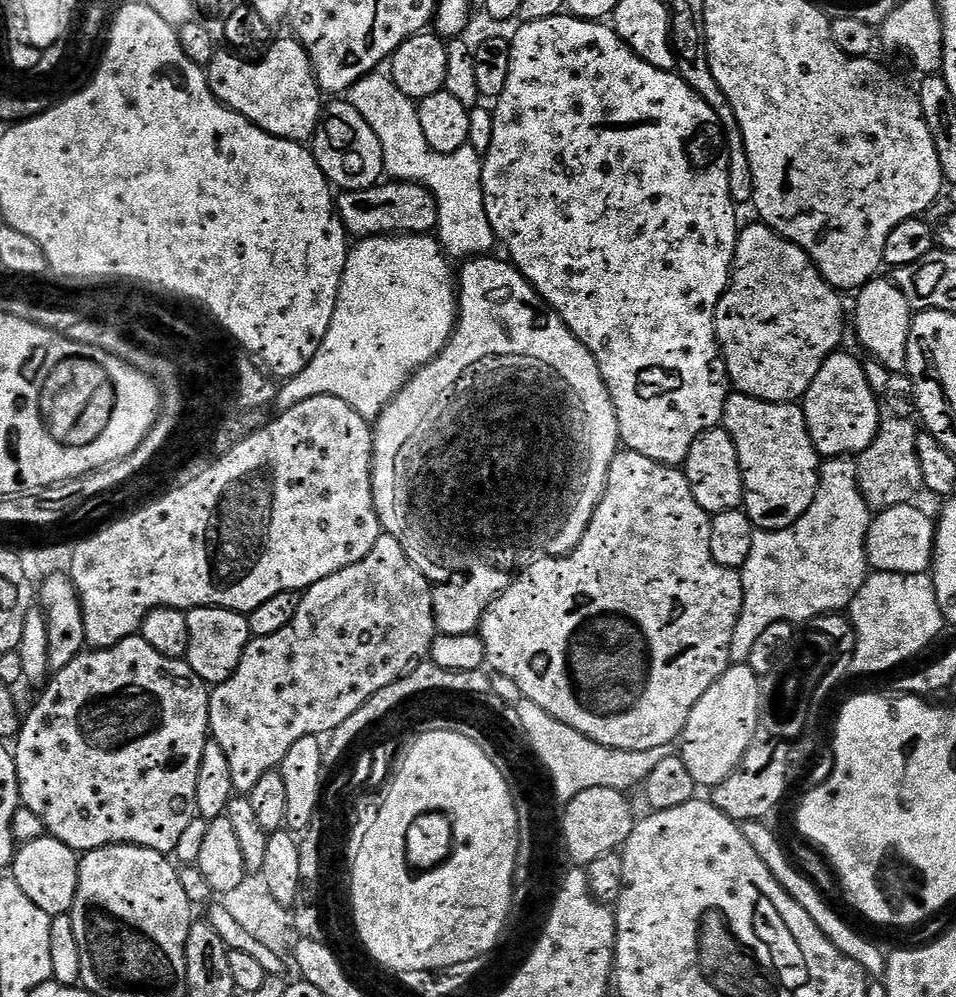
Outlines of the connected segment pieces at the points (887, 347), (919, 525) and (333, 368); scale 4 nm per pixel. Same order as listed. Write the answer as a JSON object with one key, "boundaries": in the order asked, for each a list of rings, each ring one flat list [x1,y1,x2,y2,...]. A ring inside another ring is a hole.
{"boundaries":[[[873,278,855,293,856,336,871,359,882,362,893,374,903,373,908,367,908,343,912,329,914,309,906,302,906,294,898,290,891,279]],[[915,503,903,504,875,513,866,542,868,562,875,571,918,574,925,573,931,567,936,545,935,521,916,507]],[[432,234,422,236,366,236,357,239,351,245,348,253,348,261,344,267,338,298,334,306,334,318,330,318,330,330,326,330,326,338,322,338,322,346,318,346,318,354,314,354,314,358,310,358,310,366,306,366,306,370,302,370,302,374,298,374,292,380,279,385,279,392,274,403,275,407,280,412,285,412,290,410,290,406,298,406,298,402,306,402,306,398,333,396,334,398,342,398,342,402,346,402,346,406,350,406,358,414,362,414,365,420,375,421,376,417,384,411,384,408,391,403,393,398,404,389,405,384,409,383,421,368,425,368,431,360,435,359,448,344,448,340,451,339,458,319,458,280,454,275,454,268,452,272,452,267,454,267,453,261,445,256,439,239]]]}

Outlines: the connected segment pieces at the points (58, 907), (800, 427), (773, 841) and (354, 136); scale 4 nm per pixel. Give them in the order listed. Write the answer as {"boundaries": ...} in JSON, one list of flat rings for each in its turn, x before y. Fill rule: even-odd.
{"boundaries":[[[45,834,36,841,21,843,17,847,10,876,18,882,18,886,22,886,26,898,30,898,38,910,46,910,46,914,51,917,63,916,72,911,74,894,78,890,80,862,77,853,70,846]],[[732,394,729,395,724,407,722,427,728,431,738,450,738,462,744,483,742,511,761,532,777,532,794,526,794,522,798,522,798,518,802,518,802,514,806,514,806,510,810,510,810,506,818,494,822,463,822,457,816,451,814,442,808,433,803,407,796,402,779,404,759,400,753,396]],[[763,819,745,820,742,824,742,831,746,842,750,842,750,846,754,846,754,854,758,854,758,858,762,858,762,862,766,862,766,866,770,870,770,874,774,874,774,878,786,890,786,894,790,894,794,898,794,902,798,902,798,906,802,906,802,910,806,910,806,914,810,914,810,918,814,918,814,922,818,926,818,930,822,930,822,934,826,934,826,938,831,944,842,954,846,954,853,962,859,964,865,973,872,978,880,978,884,975,884,966,886,963,885,953,880,953,880,948,876,944,871,944,864,936,859,936,830,905,824,901,824,896,820,892,812,889,812,884,788,861,788,856,784,853,784,848,780,845,780,840,764,825]],[[336,98,333,100,336,101,329,108,327,105,323,109,323,119,316,127,316,135,310,141,312,156,318,162,320,169,323,170,325,178,337,189,357,192,358,190,375,188,377,184,381,183,382,177,385,175,382,142,378,142,378,134,374,134,374,130,370,130,366,118,362,118,362,114,358,114,358,110,354,110,354,106,350,106,347,99]]]}

